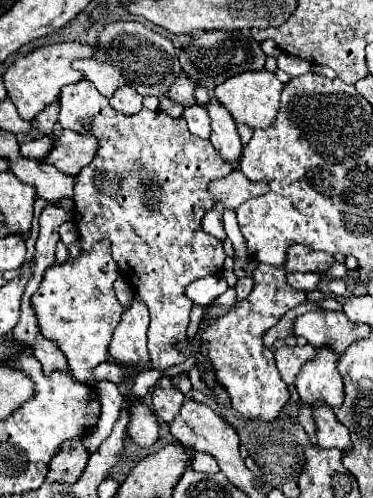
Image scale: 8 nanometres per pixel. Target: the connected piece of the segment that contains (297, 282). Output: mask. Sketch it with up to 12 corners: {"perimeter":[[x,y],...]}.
{"perimeter":[[288,273],[287,281],[297,290],[316,289],[321,277],[316,273]]}

